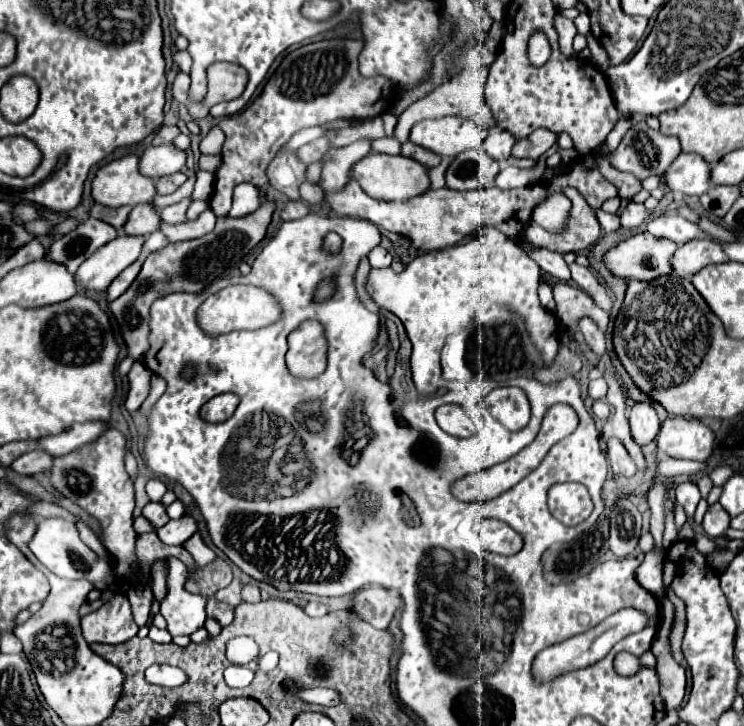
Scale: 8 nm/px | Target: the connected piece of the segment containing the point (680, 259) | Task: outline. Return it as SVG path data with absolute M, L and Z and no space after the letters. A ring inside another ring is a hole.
M688 240L672 256L672 274L690 280L704 266L720 264L726 260L728 256L720 244L710 240Z

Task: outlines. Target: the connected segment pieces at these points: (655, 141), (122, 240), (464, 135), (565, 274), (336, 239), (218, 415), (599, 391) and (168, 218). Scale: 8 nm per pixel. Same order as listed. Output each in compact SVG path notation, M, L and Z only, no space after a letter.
M634 120L630 130L626 132L626 136L622 138L620 146L610 154L610 164L616 170L622 172L630 172L634 174L638 180L644 180L652 174L662 176L664 170L674 162L674 158L680 154L680 142L676 136L666 136L660 130L652 130L648 128L648 124L644 120Z
M118 234L110 244L98 248L90 260L84 260L84 264L76 272L76 282L84 290L106 290L112 280L128 268L142 250L146 236L126 236Z
M446 116L440 120L422 120L412 132L410 140L422 148L436 152L438 156L454 158L456 154L474 148L480 150L486 138L486 130L476 122L460 116Z
M524 248L524 252L544 270L548 272L552 278L562 280L562 282L570 282L570 270L568 264L564 262L564 258L558 252L546 250L546 248Z
M334 232L327 234L322 240L322 250L330 252L330 254L338 254L340 246L342 246L342 238Z
M218 394L218 396L214 396L214 400L208 400L202 406L202 418L212 424L228 420L234 414L236 406L238 406L236 394Z
M598 378L598 380L590 382L588 394L590 394L592 400L602 400L602 398L606 398L606 388L608 388L606 380L604 380L604 378Z
M184 198L178 204L172 204L172 206L166 206L164 210L160 210L160 216L168 224L186 222L186 210L188 210L188 206L190 206L190 198Z

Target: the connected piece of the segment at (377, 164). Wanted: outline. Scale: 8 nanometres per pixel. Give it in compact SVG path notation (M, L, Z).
M368 154L352 166L352 178L358 180L362 190L378 200L408 200L418 194L424 194L430 188L428 170L406 156L390 154Z

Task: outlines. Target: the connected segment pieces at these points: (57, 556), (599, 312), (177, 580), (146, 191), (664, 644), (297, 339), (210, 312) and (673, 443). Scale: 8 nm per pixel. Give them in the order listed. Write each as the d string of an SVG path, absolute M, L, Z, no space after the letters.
M46 518L38 522L38 530L30 542L30 550L34 552L34 556L56 576L66 578L66 580L78 580L84 578L88 582L94 584L94 588L98 590L108 590L114 584L112 572L108 562L100 560L78 536L78 530L74 524L60 520L60 518Z
M552 282L552 294L556 300L556 316L564 326L572 326L582 316L590 316L596 324L606 330L608 314L594 304L594 300L576 284L560 284Z
M168 556L168 596L160 604L160 614L166 618L172 636L190 636L202 628L206 620L206 598L184 590L186 574L186 564Z
M122 156L98 168L92 180L92 198L104 206L136 206L156 196L152 178L138 172L138 156Z
M668 598L660 600L664 618L660 622L656 640L652 644L652 654L656 656L656 672L660 676L660 694L664 698L664 704L668 710L677 709L684 698L684 668L674 660L670 650L670 632L674 626L674 604Z
M314 320L304 322L288 338L290 350L286 354L286 366L292 376L316 378L326 368L326 340L322 338L322 326Z
M226 286L224 290L212 294L197 312L198 324L203 331L211 335L220 335L230 330L258 329L268 326L280 318L278 302L256 286Z
M668 418L656 438L658 450L670 458L706 462L712 454L714 434L698 418Z

